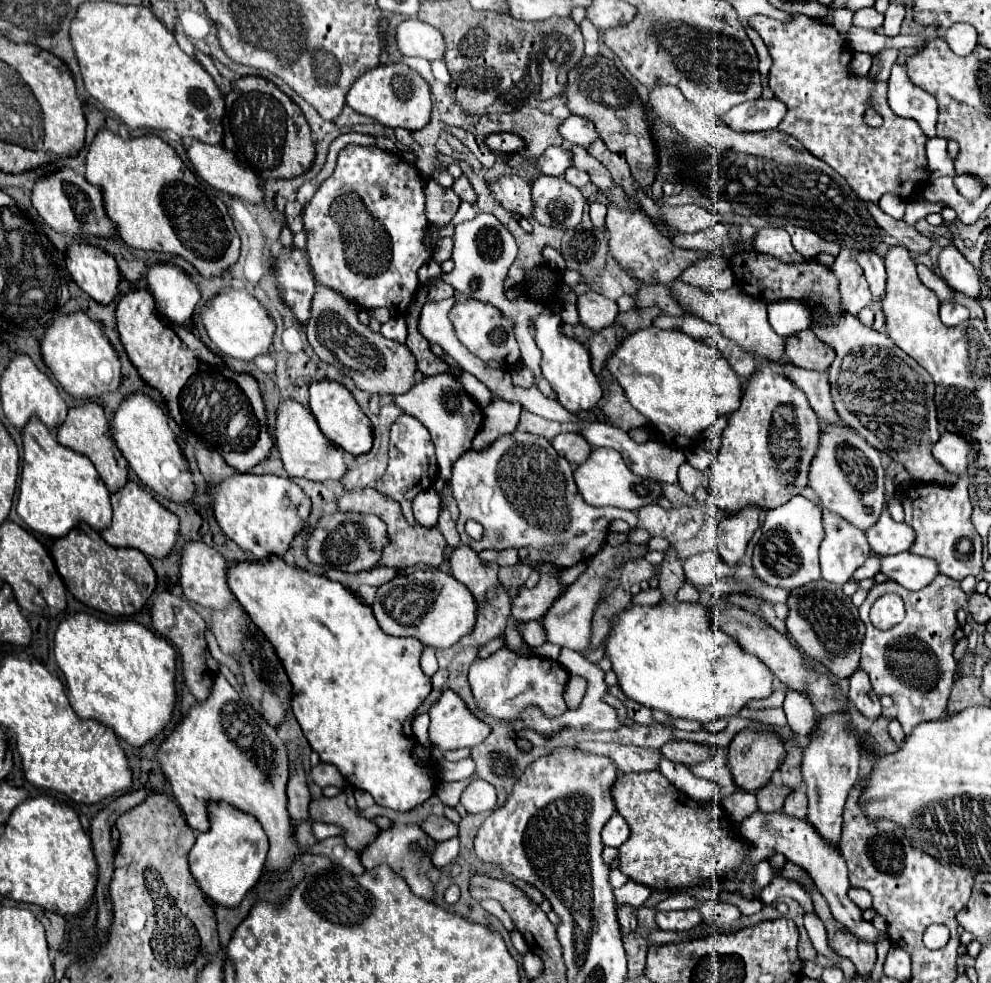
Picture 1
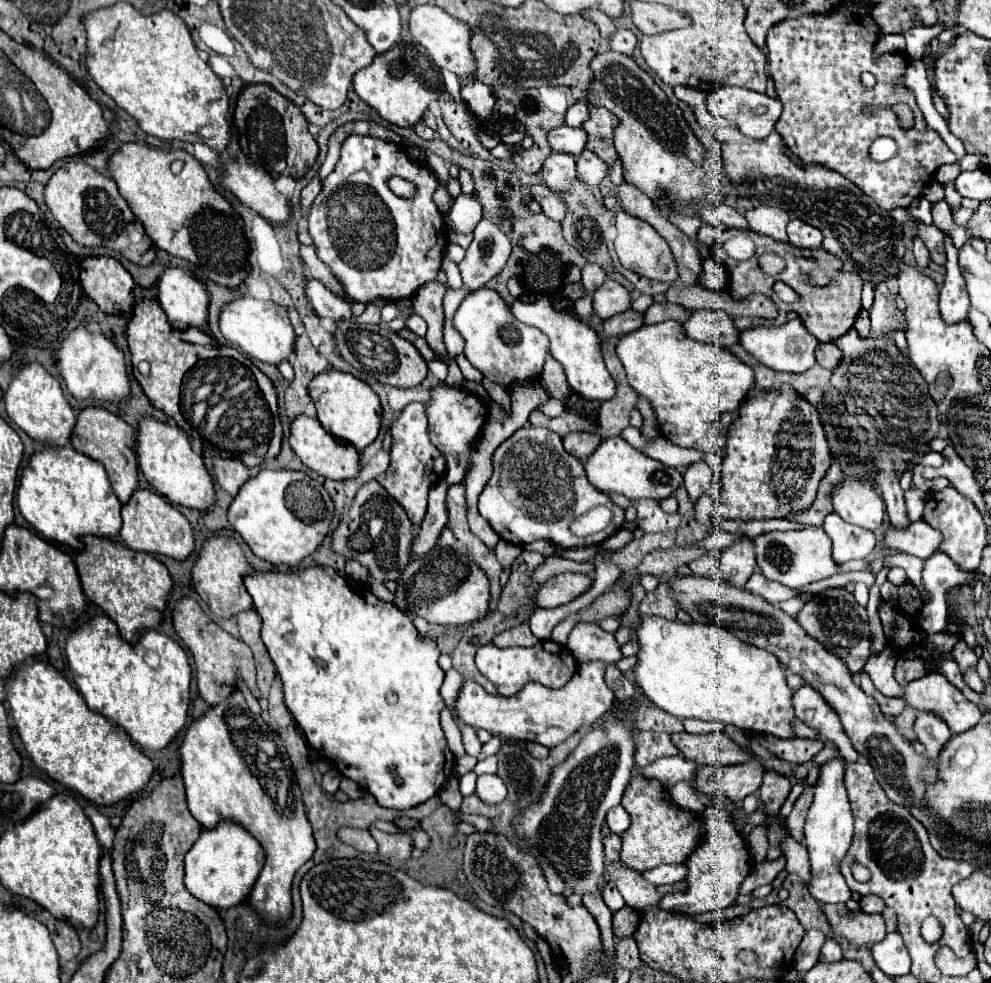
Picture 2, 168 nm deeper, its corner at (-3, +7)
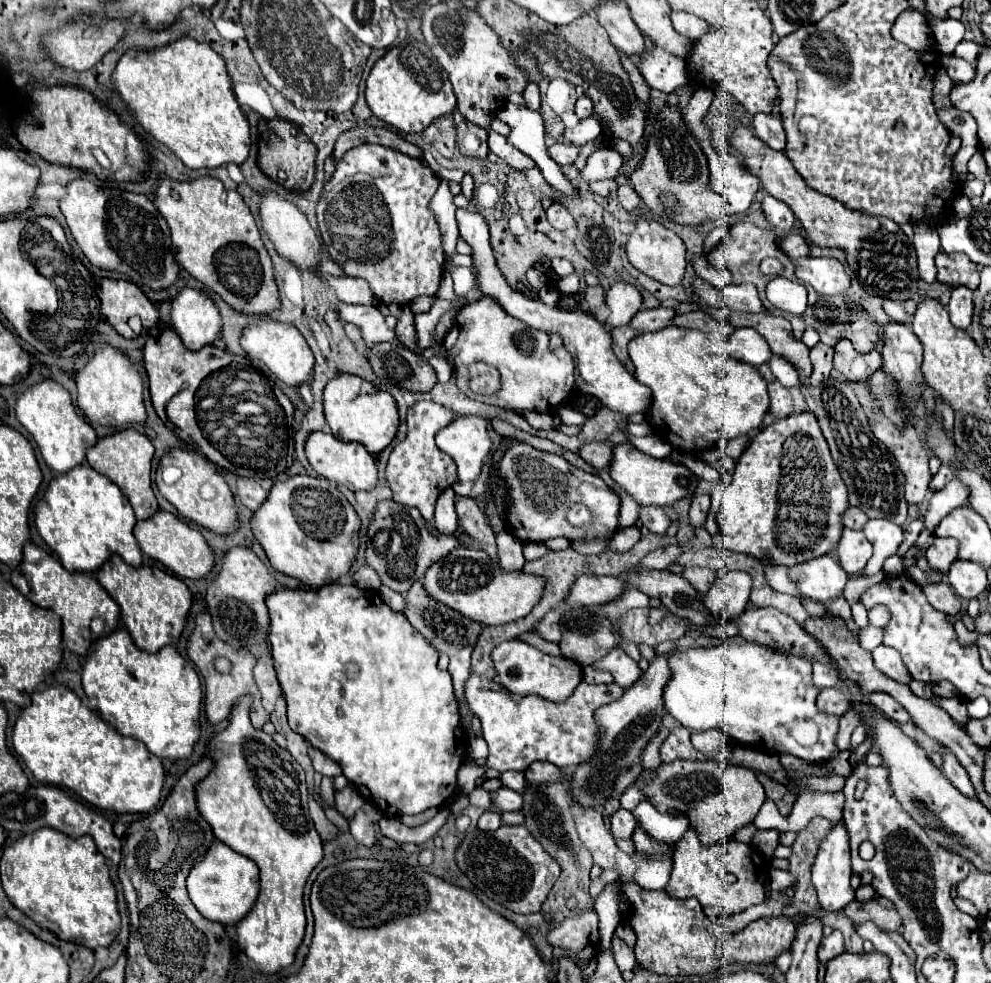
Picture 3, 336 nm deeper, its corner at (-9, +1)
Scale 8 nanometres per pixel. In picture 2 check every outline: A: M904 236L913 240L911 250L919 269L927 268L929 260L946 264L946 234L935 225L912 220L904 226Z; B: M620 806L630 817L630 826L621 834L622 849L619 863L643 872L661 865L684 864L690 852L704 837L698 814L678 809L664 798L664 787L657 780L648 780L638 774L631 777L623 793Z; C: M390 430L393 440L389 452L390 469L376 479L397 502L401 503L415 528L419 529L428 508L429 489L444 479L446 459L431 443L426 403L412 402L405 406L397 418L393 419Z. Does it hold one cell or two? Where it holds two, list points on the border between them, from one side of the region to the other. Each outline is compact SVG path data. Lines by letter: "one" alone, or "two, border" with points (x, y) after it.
A: two, border (911, 238), (916, 236), (924, 244), (929, 259)
B: one
C: one

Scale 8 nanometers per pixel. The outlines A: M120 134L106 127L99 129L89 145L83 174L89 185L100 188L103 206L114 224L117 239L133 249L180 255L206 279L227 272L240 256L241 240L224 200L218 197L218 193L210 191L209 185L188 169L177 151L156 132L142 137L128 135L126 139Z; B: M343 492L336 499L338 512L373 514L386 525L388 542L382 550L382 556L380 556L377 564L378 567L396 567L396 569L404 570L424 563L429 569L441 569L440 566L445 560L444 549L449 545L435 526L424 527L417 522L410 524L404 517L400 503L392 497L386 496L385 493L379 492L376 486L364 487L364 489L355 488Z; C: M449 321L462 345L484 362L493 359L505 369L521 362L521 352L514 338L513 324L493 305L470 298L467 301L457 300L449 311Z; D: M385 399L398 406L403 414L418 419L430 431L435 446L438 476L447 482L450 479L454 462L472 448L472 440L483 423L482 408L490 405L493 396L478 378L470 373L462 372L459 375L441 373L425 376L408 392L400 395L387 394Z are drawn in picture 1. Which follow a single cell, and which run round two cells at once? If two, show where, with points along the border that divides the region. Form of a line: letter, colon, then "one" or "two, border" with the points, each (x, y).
A: one
B: one
C: one
D: two, border (455, 375), (462, 387), (481, 409)

